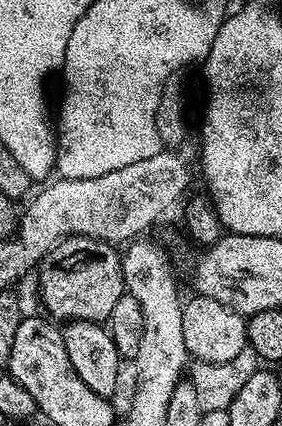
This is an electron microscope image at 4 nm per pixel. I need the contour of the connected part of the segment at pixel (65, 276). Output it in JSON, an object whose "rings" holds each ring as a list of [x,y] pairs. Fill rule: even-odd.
{"rings":[[[66,237],[43,258],[37,276],[42,308],[47,308],[48,318],[59,323],[106,322],[117,299],[125,292],[120,250],[112,242],[99,241],[95,237]]]}

